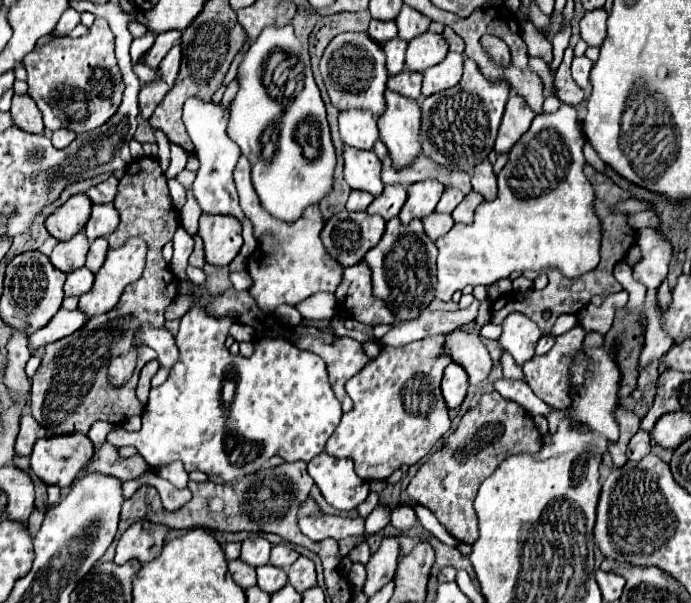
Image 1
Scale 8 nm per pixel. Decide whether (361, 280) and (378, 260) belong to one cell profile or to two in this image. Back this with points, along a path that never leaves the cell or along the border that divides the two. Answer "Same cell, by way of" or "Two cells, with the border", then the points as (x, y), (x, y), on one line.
Two cells, with the border (364, 259), (371, 271), (373, 294), (383, 300), (387, 308), (391, 309), (396, 321)

